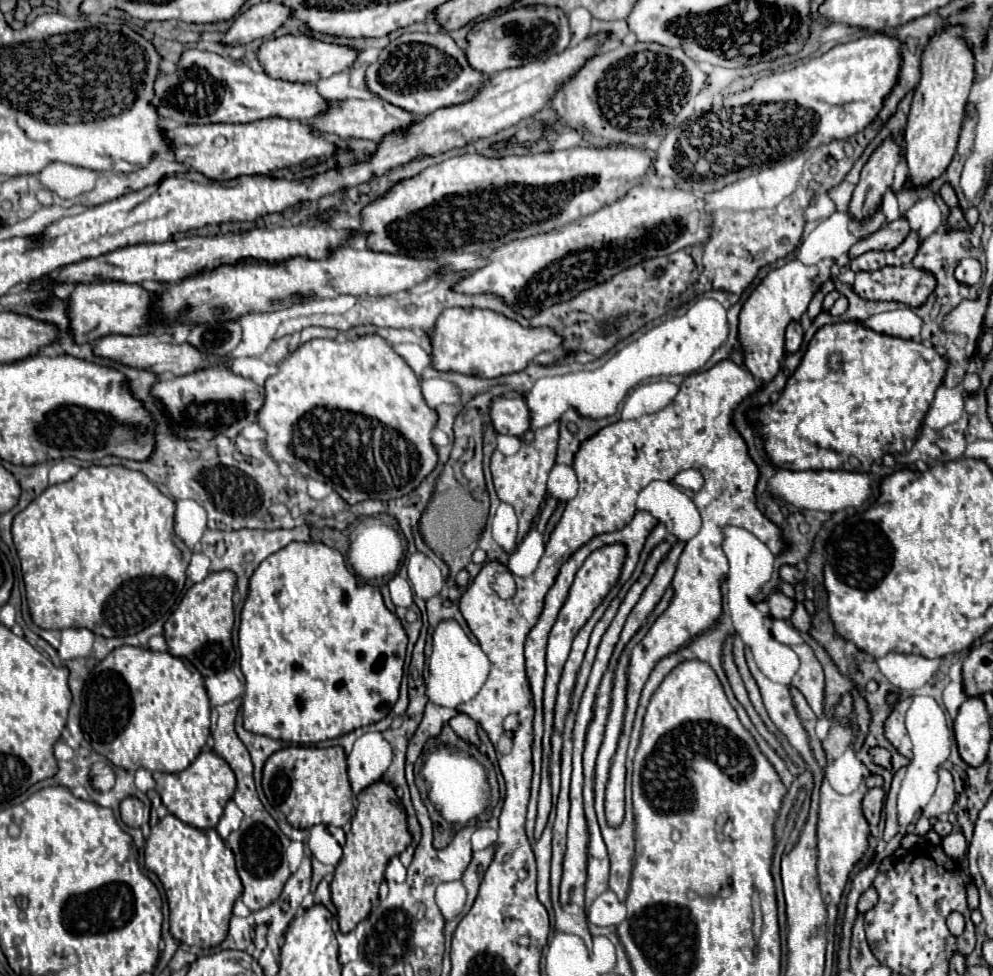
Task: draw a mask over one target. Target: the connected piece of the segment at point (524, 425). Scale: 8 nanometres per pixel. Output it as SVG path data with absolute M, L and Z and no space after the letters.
M496 396L496 398L492 398L490 418L492 418L492 426L500 434L522 436L530 428L530 410L528 410L522 396L516 396L516 398Z

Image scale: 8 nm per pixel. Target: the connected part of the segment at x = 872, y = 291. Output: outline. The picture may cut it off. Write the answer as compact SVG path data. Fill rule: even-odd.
M884 266L874 272L856 272L854 292L866 300L894 300L918 308L936 288L936 278L928 270L904 266Z

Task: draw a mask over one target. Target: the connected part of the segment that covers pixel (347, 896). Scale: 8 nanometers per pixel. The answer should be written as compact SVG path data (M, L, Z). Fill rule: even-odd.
M384 780L374 782L372 786L362 790L356 796L356 800L358 800L356 816L352 818L352 828L350 834L346 836L344 856L336 866L334 880L330 882L332 902L338 910L338 922L342 934L354 930L356 924L370 914L372 904L378 900L378 890L384 880L384 870L388 860L404 852L412 840L406 826L406 812L402 808L402 802L388 782Z

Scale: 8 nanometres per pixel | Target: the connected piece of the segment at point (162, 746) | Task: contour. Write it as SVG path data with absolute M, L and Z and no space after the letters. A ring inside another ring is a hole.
M120 646L96 664L86 680L82 730L92 748L118 768L182 772L210 736L210 702L204 678L186 658Z

